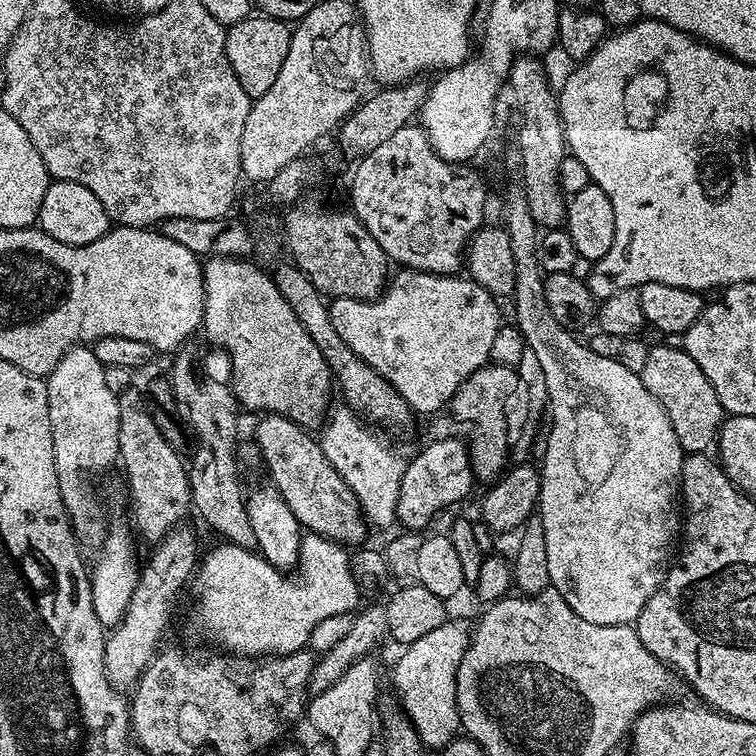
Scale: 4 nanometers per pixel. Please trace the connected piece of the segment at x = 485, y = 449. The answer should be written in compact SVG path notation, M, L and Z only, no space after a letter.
M492 362L475 371L452 396L450 411L456 421L469 427L470 438L466 443L473 477L477 481L495 481L509 463L510 451L503 407L514 396L517 384L519 378L515 367Z

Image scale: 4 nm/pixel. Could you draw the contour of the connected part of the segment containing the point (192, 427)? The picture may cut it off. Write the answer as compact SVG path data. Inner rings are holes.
M186 342L176 350L170 375L174 410L199 446L188 466L191 505L205 524L222 534L227 543L254 550L257 538L237 480L238 401L230 385L232 359L218 346L196 343Z

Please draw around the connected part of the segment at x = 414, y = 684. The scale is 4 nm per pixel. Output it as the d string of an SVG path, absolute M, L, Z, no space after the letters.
M449 618L442 626L418 638L418 642L407 645L392 668L392 684L400 695L399 707L418 730L425 748L443 750L461 731L456 705L456 675L468 649L471 629L470 622Z

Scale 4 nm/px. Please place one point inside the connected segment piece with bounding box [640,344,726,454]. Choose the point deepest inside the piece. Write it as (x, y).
(696, 413)

